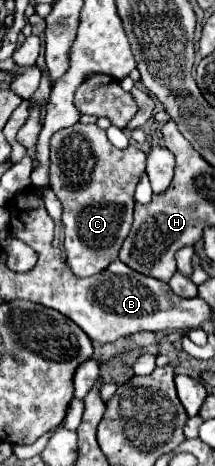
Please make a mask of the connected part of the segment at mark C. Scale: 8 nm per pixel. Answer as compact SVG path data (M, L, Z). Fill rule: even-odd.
M74 124L70 128L58 130L50 140L50 188L56 192L62 202L62 224L64 224L64 250L66 262L78 278L88 278L100 274L108 268L110 262L118 258L120 246L128 236L132 224L132 208L134 208L134 188L136 174L142 174L146 168L146 154L128 146L126 150L116 150L106 136L106 130L96 124Z

